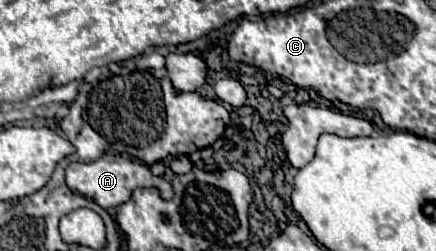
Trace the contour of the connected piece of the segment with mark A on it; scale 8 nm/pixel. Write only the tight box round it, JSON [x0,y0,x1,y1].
[66,154,164,208]

